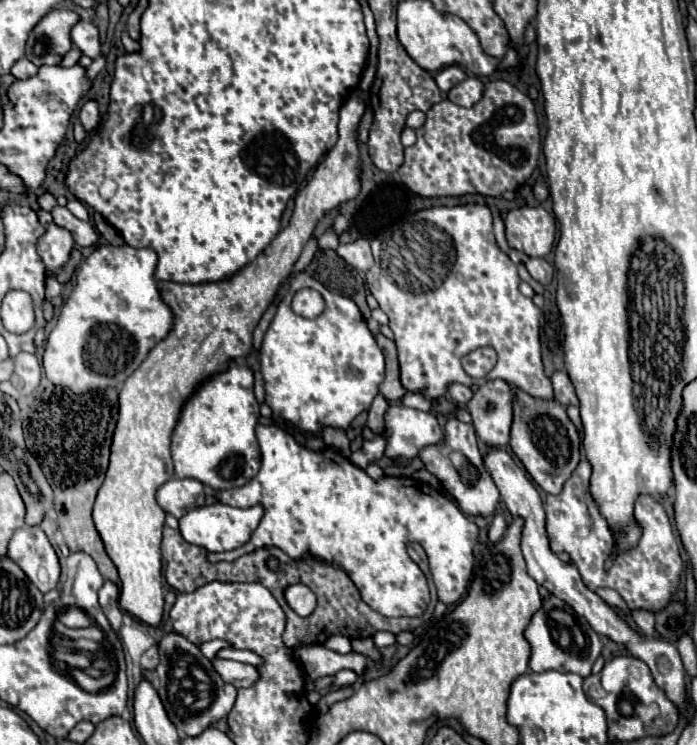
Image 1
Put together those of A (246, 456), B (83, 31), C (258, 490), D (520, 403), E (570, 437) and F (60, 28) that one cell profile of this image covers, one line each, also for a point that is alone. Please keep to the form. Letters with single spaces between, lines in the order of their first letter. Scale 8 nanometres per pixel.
A
B
C
D E
F

